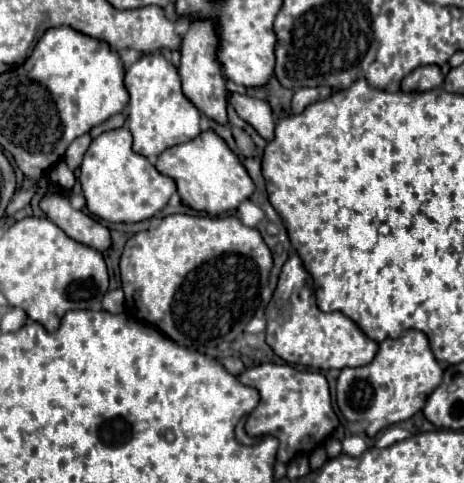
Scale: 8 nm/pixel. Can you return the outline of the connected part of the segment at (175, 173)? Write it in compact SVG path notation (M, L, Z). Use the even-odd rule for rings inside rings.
M212 129L202 131L198 137L186 143L166 149L158 157L156 169L176 181L182 203L196 211L206 211L210 215L236 211L238 205L250 199L250 195L254 193L254 183L248 177L248 171L244 169L244 165L240 165L236 153L232 153L232 149L224 145L224 139Z

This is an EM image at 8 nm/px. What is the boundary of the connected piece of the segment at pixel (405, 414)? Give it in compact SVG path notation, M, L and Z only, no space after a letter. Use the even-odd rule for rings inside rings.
M408 331L400 339L382 341L372 363L342 369L336 383L336 403L350 423L362 423L366 435L376 437L382 429L418 413L440 381L442 367L432 355L428 337L420 331Z

